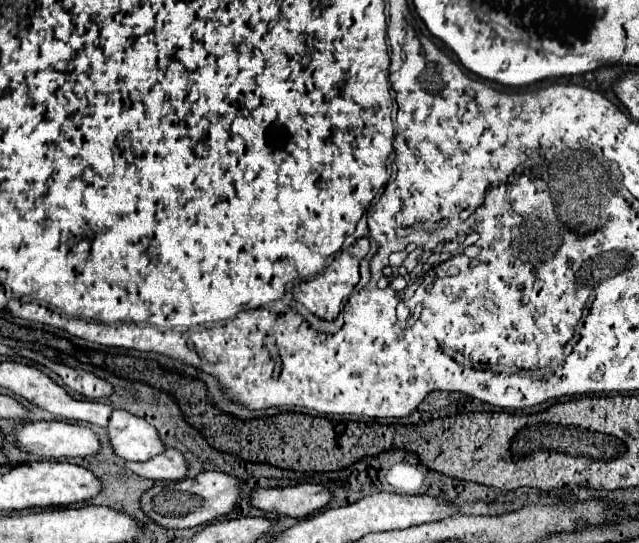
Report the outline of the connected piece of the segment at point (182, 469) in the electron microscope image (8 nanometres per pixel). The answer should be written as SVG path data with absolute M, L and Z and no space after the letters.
M166 450L160 456L150 458L148 462L128 462L128 468L142 478L160 482L184 480L188 474L186 456L180 450Z

